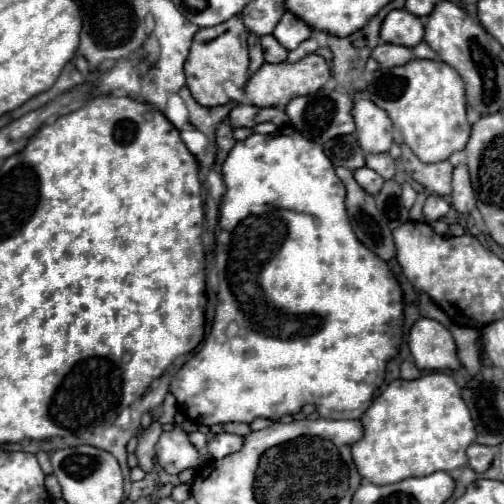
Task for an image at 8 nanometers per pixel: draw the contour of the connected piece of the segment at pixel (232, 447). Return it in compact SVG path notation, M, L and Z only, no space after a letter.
M220 432L208 440L208 458L218 460L218 458L224 458L232 452L238 452L240 448L242 448L242 436Z

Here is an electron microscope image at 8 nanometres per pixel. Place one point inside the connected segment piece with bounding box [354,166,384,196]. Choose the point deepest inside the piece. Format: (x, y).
(371, 181)

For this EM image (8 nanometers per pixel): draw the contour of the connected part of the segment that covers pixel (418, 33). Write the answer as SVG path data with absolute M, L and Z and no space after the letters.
M392 10L382 22L380 38L388 44L414 48L424 38L424 24L408 10Z

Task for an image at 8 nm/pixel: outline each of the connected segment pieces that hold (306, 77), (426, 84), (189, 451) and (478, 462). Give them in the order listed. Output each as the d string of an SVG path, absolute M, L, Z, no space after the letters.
M308 54L298 62L280 62L280 64L264 64L256 74L250 76L245 85L246 103L266 108L266 106L286 106L292 98L314 94L320 90L330 78L330 66L318 54Z
M412 60L396 68L378 68L366 88L366 96L388 112L402 140L422 162L446 160L452 152L462 150L470 138L464 82L444 62Z
M174 424L172 430L162 432L156 444L156 460L168 474L180 474L186 468L200 466L200 452L190 444L188 434Z
M472 444L470 448L468 448L468 466L474 470L474 472L478 472L478 474L482 474L482 472L486 472L488 468L490 468L490 464L492 464L492 460L494 460L494 454L496 454L496 450L494 448L490 448L490 446L480 446L480 444Z

